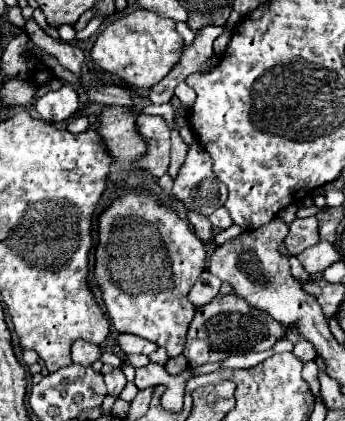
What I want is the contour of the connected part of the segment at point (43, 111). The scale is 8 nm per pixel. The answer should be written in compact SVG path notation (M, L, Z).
M63 84L59 90L45 92L37 102L35 110L37 114L51 124L69 120L79 110L79 94L73 90L73 86Z

